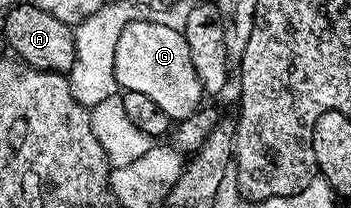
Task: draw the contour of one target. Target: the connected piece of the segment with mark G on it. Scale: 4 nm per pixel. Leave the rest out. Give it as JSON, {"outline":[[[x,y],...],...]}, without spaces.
{"outline":[[[158,18],[134,21],[124,26],[116,45],[115,78],[119,89],[152,98],[152,102],[168,114],[171,122],[188,119],[204,104],[200,78],[196,78],[196,70],[192,70],[185,35],[172,30],[172,26],[164,26]]]}

